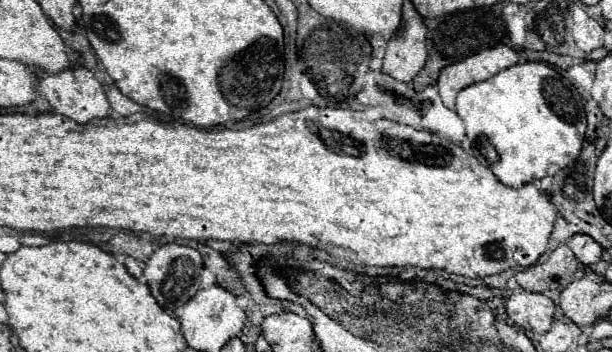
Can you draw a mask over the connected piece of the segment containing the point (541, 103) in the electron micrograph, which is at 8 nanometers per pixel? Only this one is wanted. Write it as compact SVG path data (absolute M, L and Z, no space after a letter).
M540 61L512 65L490 81L462 89L456 113L470 139L470 153L506 187L554 175L578 157L586 135L586 115L576 85Z

